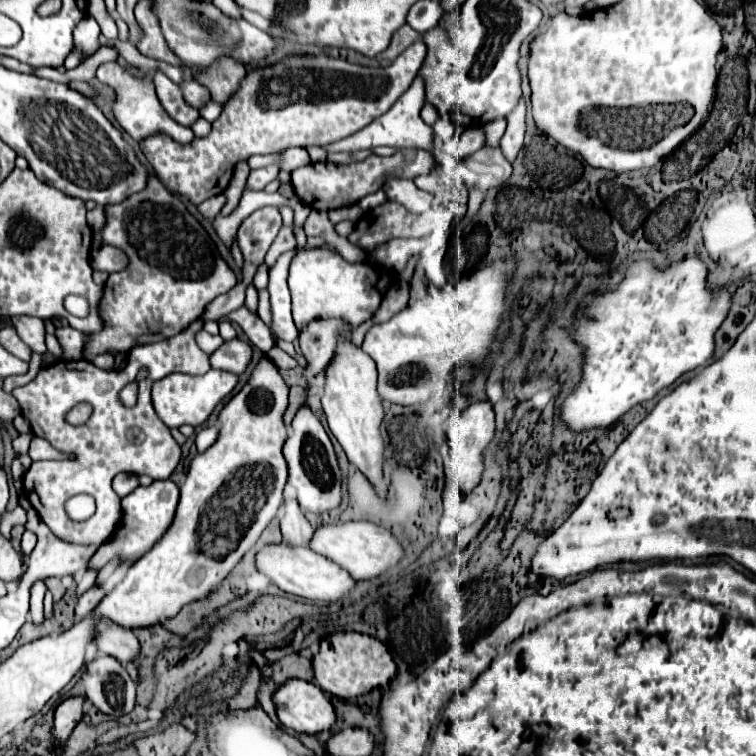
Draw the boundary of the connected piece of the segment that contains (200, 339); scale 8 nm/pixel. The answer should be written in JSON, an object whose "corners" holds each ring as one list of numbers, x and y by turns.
{"corners":[[200,329,198,333,196,333,196,343,198,343,198,347,204,351,204,353,214,353,214,349,218,349,218,345,222,345,222,337,220,335,210,335,210,333,206,333,204,329]]}

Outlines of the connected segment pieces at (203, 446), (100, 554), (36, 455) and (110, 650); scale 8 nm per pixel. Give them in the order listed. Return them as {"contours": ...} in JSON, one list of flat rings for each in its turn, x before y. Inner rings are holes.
{"contours":[[[214,425,202,427,202,429,196,433,196,447,198,447,198,451,204,453,204,451,216,441,216,437,218,437,218,429,216,429]],[[164,479,164,481,154,481,148,487,136,487,130,495,122,497,121,507,124,517,122,517,118,529,114,531,112,539,98,547,98,551,90,559,88,567,102,569,116,555,120,555,122,559,142,557,164,535,164,531,170,527,170,523,174,519,174,513,176,513,176,505,178,505,178,495,180,495,178,487,170,479]],[[40,437,32,439,28,453,30,453,32,461,40,461,40,459,62,459,62,455,46,439,40,439]],[[104,619,102,629,98,629,98,635,96,635,96,639,94,639,94,649,100,651,100,653,106,653,106,655,118,657,118,661,122,661,124,665,126,665,128,659,132,659,132,657,138,659,138,655,140,655,140,643,138,643,138,639,134,637,134,633,132,633,130,629,124,629,122,625,106,623,106,619]]]}

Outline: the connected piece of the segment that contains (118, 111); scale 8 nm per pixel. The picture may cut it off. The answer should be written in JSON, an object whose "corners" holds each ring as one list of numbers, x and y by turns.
{"corners":[[104,63,98,67,96,71,96,77,104,83,104,85,110,85,114,91,116,91,116,99,114,99,114,105,112,105,112,111,114,111,114,117,118,121,118,125,136,141,142,141,144,137,148,137,150,133,168,133,170,137,174,137,178,143,190,143,196,137,204,137,206,133,210,133,210,123,202,117,198,117,192,127,184,127,180,123,176,123,166,111,164,107,160,105,160,99,156,95,156,89,154,89,154,81,152,81,152,75,148,73,142,73,142,75,134,75,128,67,120,65,120,63]]}

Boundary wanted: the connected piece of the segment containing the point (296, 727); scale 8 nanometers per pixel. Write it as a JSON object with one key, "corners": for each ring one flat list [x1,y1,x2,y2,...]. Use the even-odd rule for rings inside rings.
{"corners":[[286,679,272,695,276,717,296,733,320,733,336,721,334,707,316,683]]}

